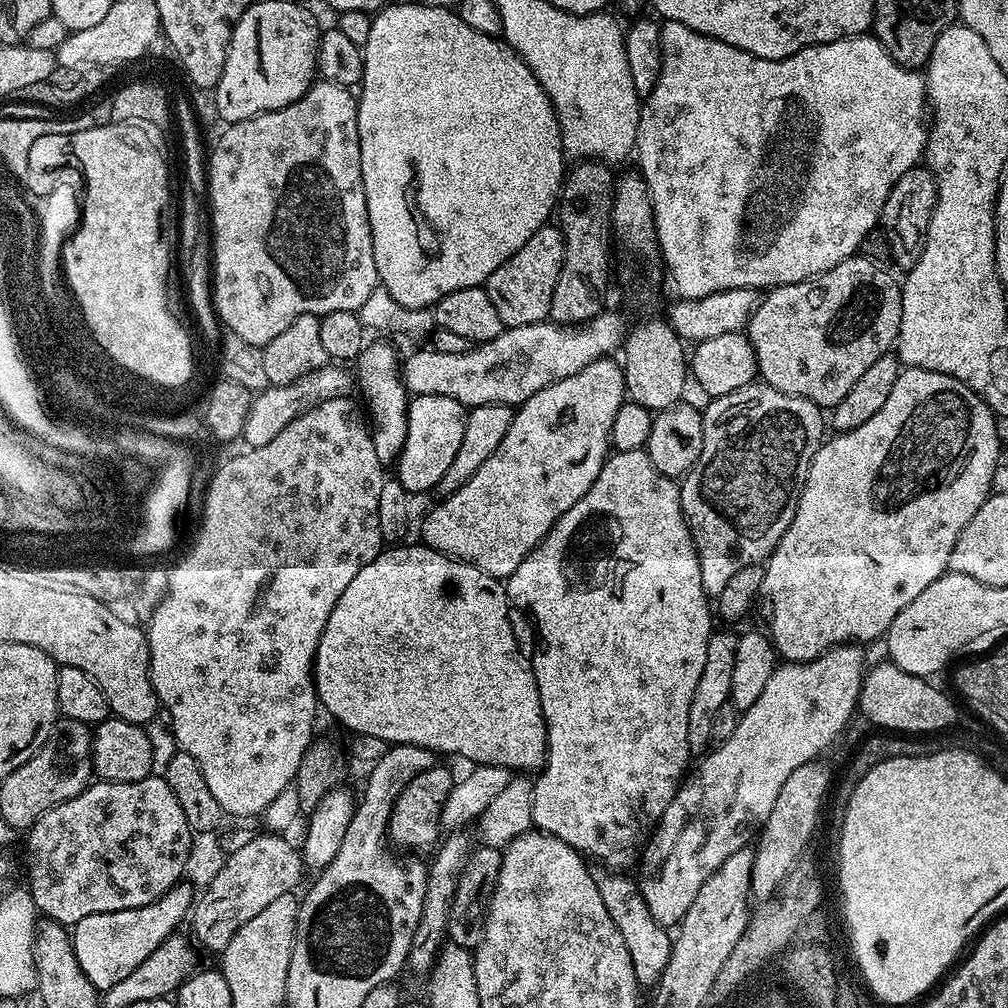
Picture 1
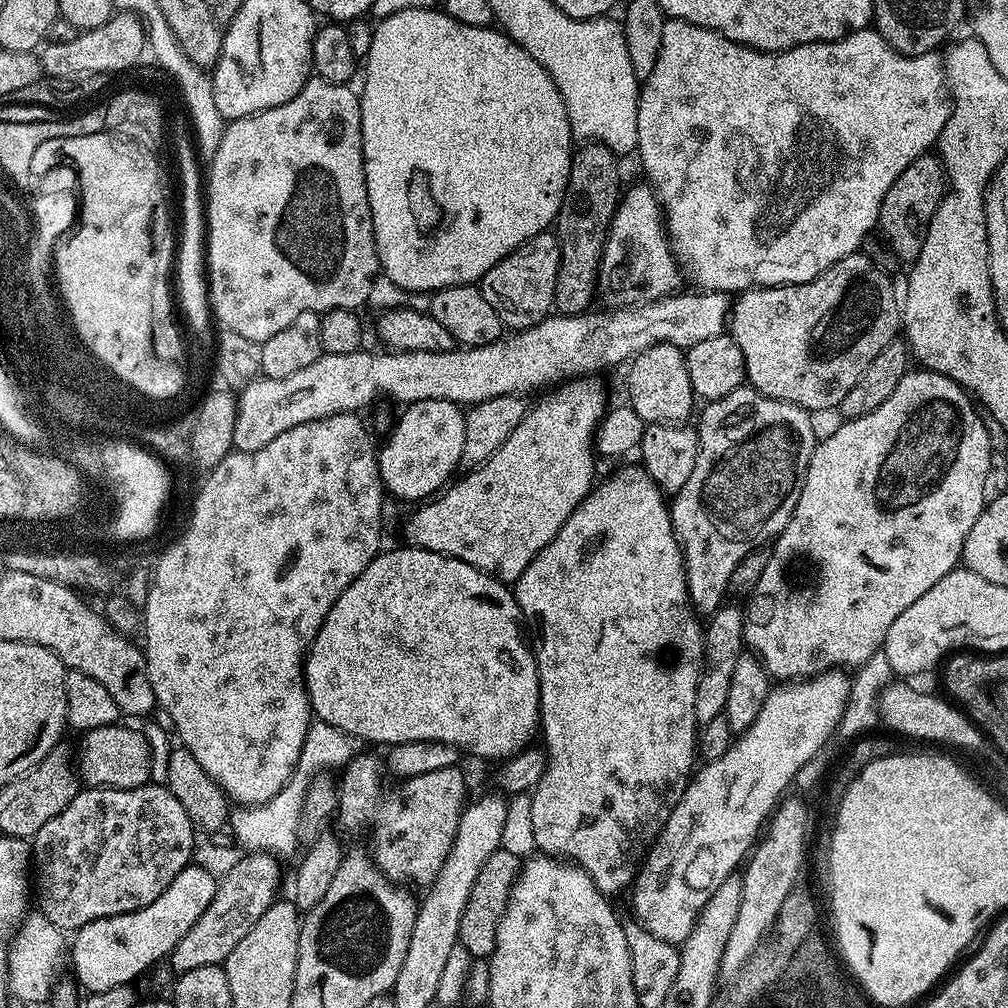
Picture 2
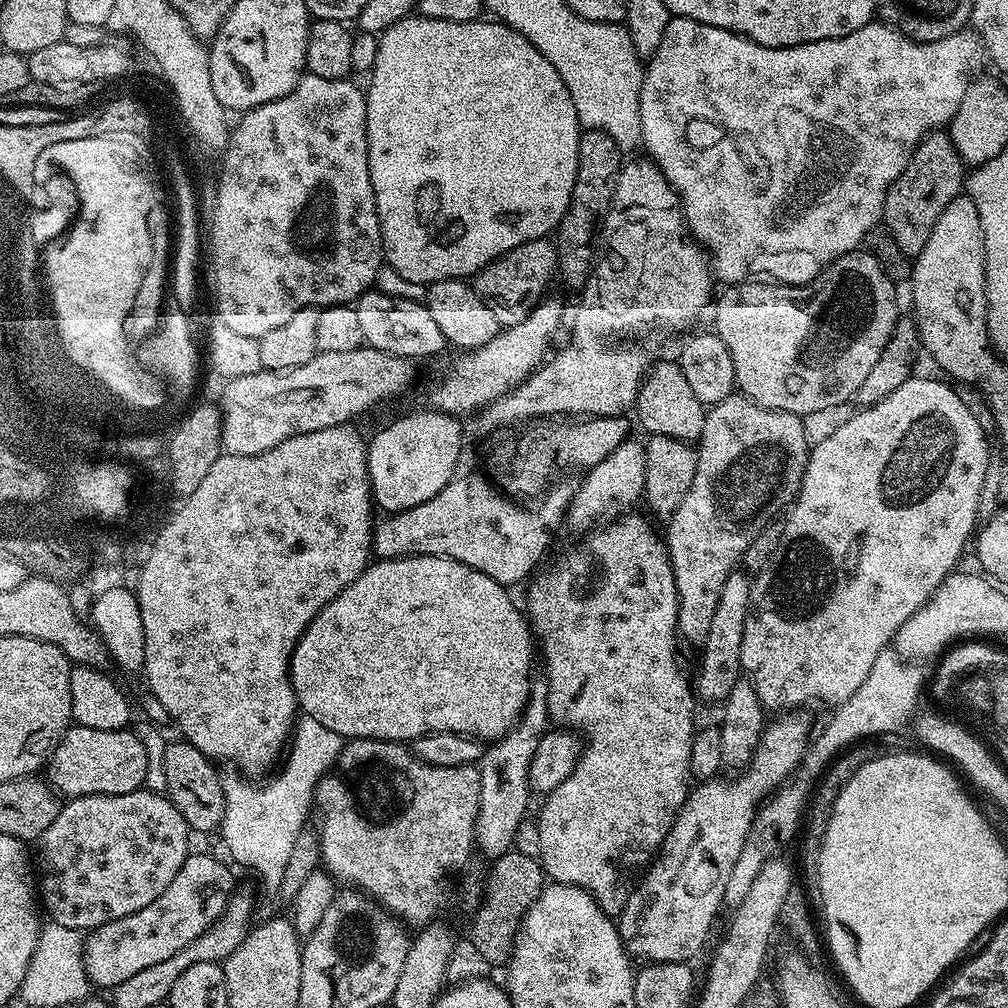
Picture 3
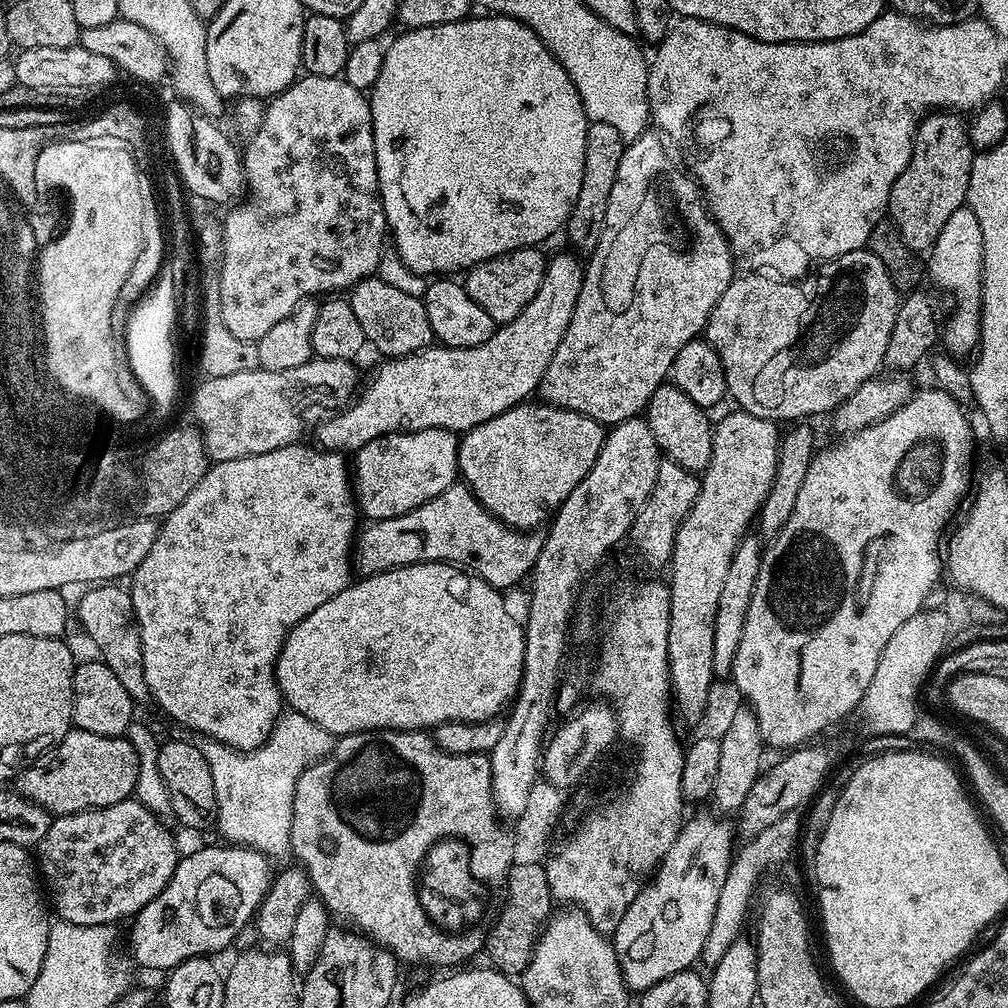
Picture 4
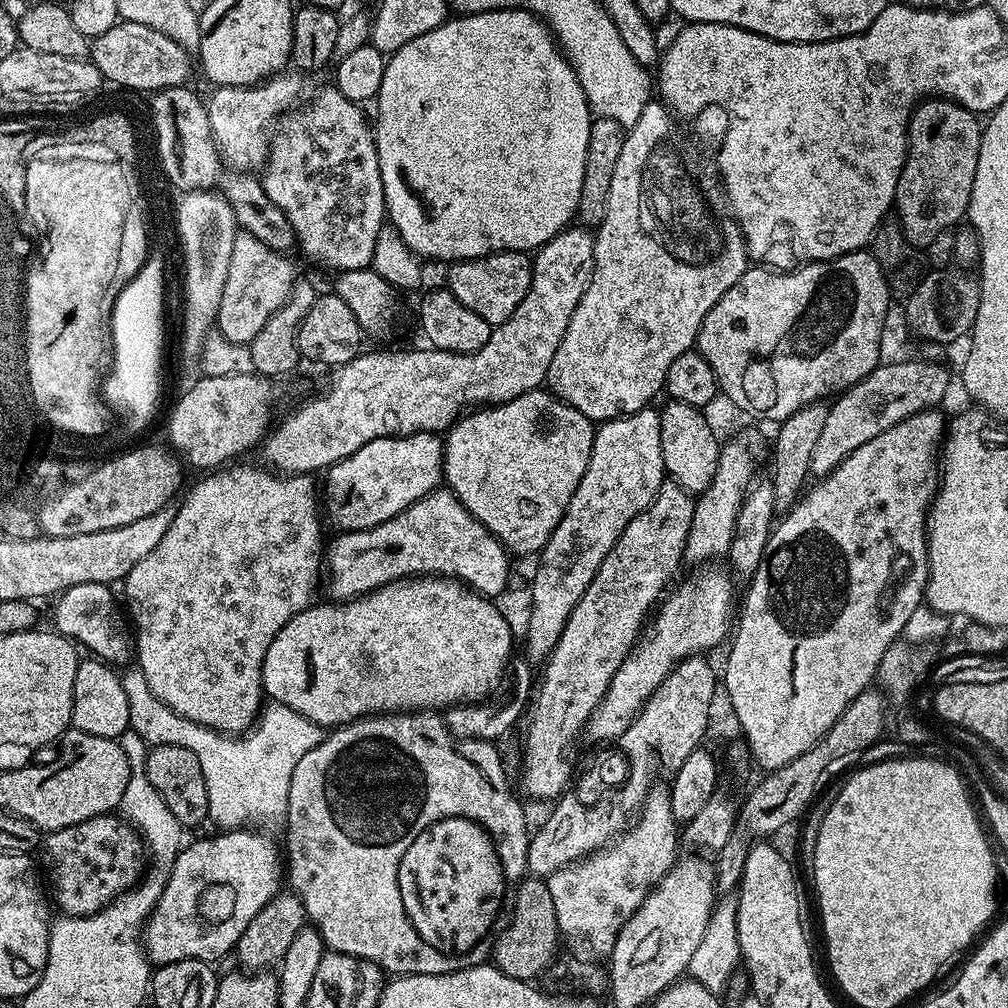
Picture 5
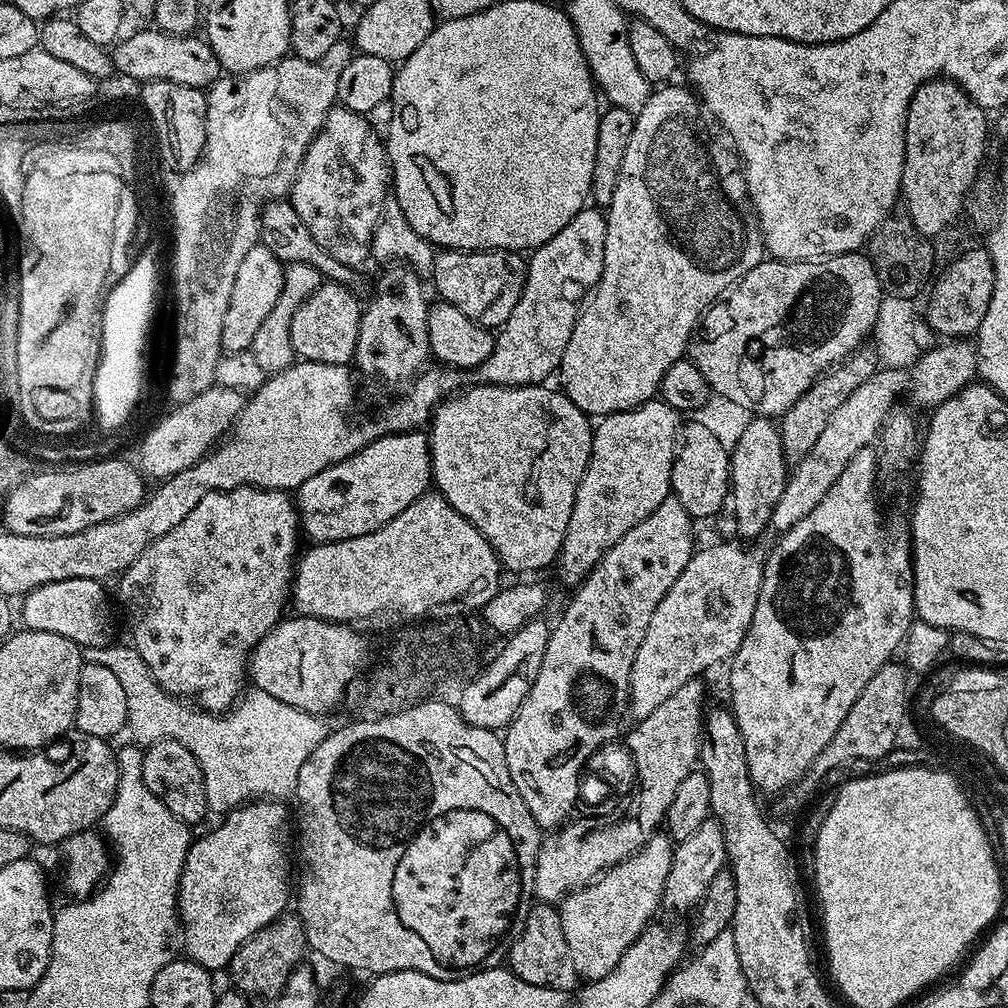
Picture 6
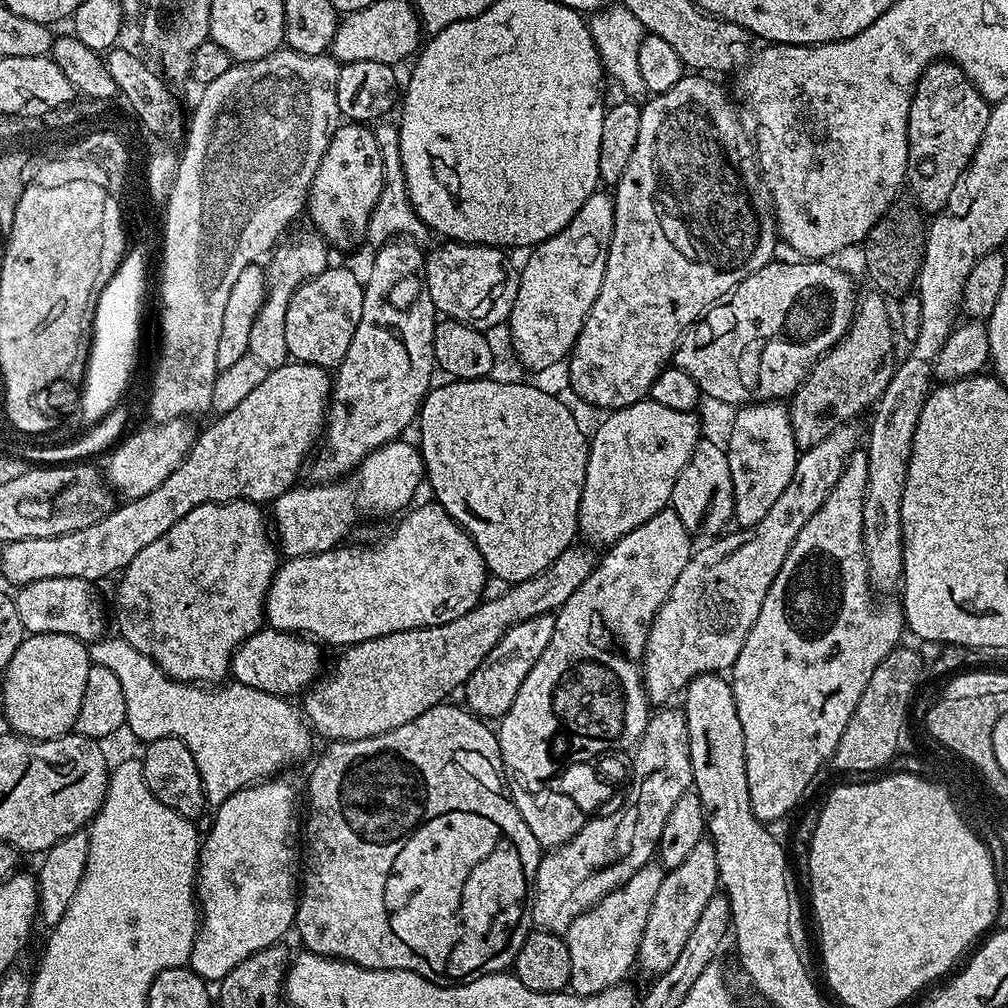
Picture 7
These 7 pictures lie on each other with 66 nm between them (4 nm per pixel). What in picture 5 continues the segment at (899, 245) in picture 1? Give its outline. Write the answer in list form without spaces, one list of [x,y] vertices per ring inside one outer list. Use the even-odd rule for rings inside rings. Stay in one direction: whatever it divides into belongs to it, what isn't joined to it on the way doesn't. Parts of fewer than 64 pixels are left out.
[[[928,98],[923,102],[917,103],[916,108],[912,111],[912,117],[908,120],[908,157],[904,159],[904,165],[900,171],[898,178],[898,186],[896,187],[896,199],[894,201],[894,216],[898,221],[900,228],[904,232],[905,238],[911,242],[915,248],[927,249],[927,244],[932,244],[947,228],[955,229],[959,220],[963,221],[968,215],[968,203],[970,202],[970,190],[974,186],[974,170],[978,170],[978,150],[980,149],[980,133],[982,124],[977,113],[964,108],[961,104],[957,104],[954,100],[946,100],[943,98]]]

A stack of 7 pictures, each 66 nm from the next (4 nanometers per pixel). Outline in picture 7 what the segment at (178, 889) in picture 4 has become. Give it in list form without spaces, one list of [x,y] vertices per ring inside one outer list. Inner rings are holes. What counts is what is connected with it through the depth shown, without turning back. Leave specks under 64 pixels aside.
[[[264,778],[254,784],[249,784],[247,788],[238,790],[226,798],[215,809],[216,817],[212,820],[212,829],[208,833],[204,832],[199,855],[199,869],[196,874],[195,894],[199,905],[199,928],[196,929],[196,941],[193,943],[192,960],[194,961],[194,970],[206,982],[219,982],[238,966],[250,954],[258,950],[268,948],[271,944],[281,943],[287,932],[293,931],[296,923],[296,905],[298,903],[298,877],[302,872],[302,816],[296,813],[296,788],[284,778]]]

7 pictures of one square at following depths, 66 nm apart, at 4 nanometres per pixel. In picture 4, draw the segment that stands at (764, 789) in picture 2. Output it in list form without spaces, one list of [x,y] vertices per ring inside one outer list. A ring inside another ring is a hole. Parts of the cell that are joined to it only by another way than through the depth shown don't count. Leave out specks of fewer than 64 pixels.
[[[700,812],[693,820],[692,817],[685,819],[674,846],[670,846],[648,883],[640,889],[638,898],[634,898],[626,914],[622,914],[622,922],[618,922],[615,932],[611,933],[610,939],[616,945],[624,982],[633,993],[645,992],[675,972],[689,971],[695,965],[692,963],[700,960],[702,946],[706,946],[706,934],[710,934],[710,922],[714,922],[718,894],[722,894],[722,882],[726,882],[726,874],[734,859],[733,825],[731,828],[726,821],[719,820],[724,818],[716,816]]]

